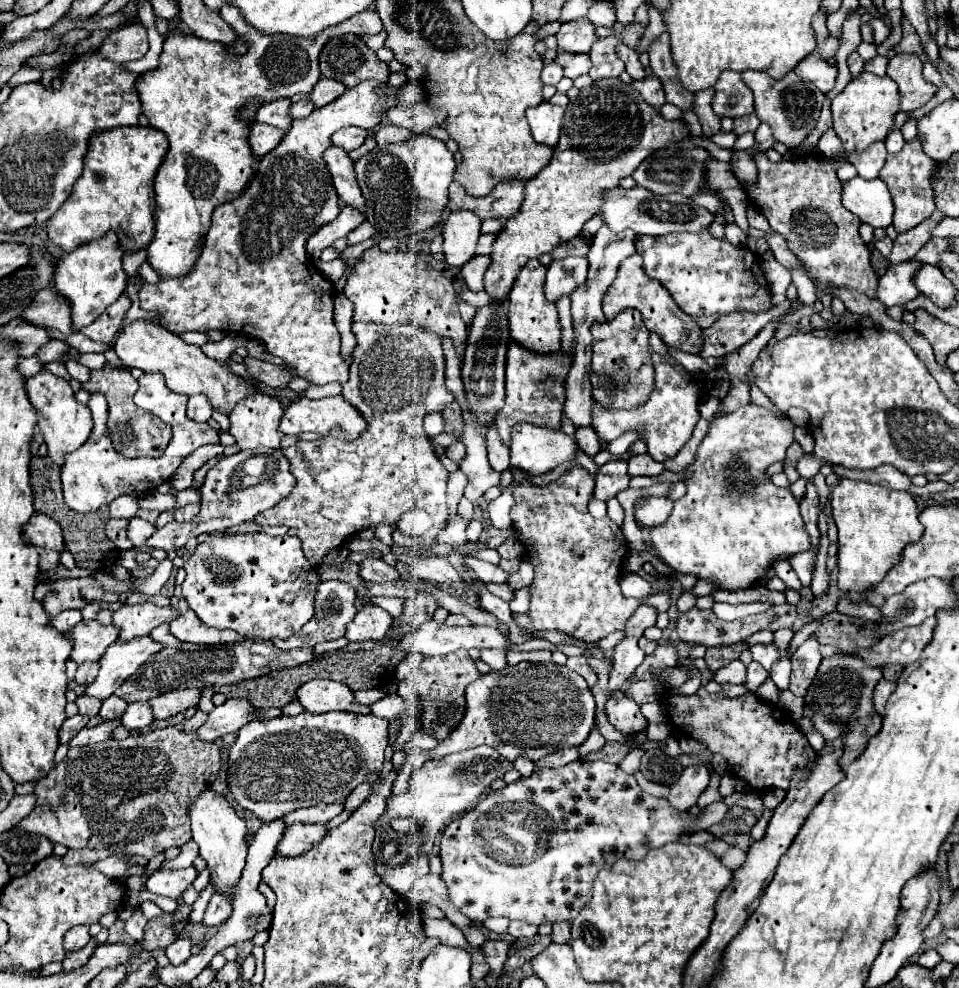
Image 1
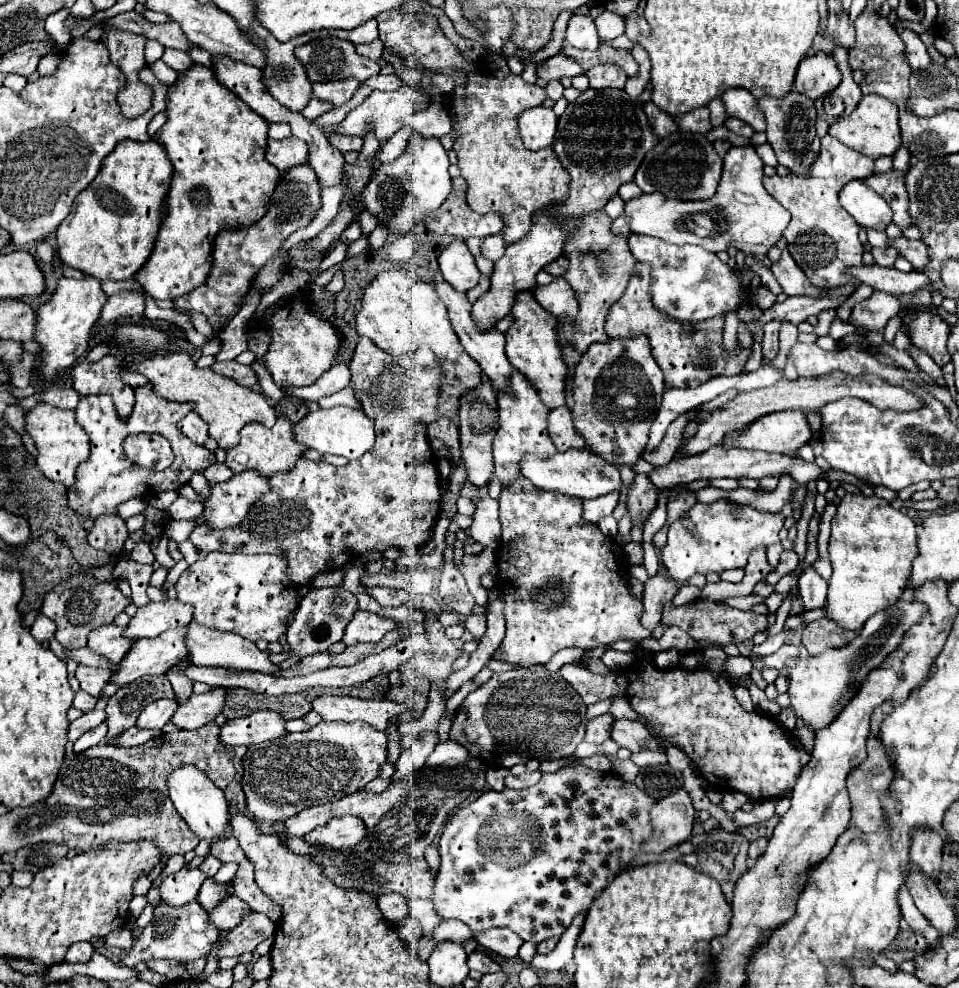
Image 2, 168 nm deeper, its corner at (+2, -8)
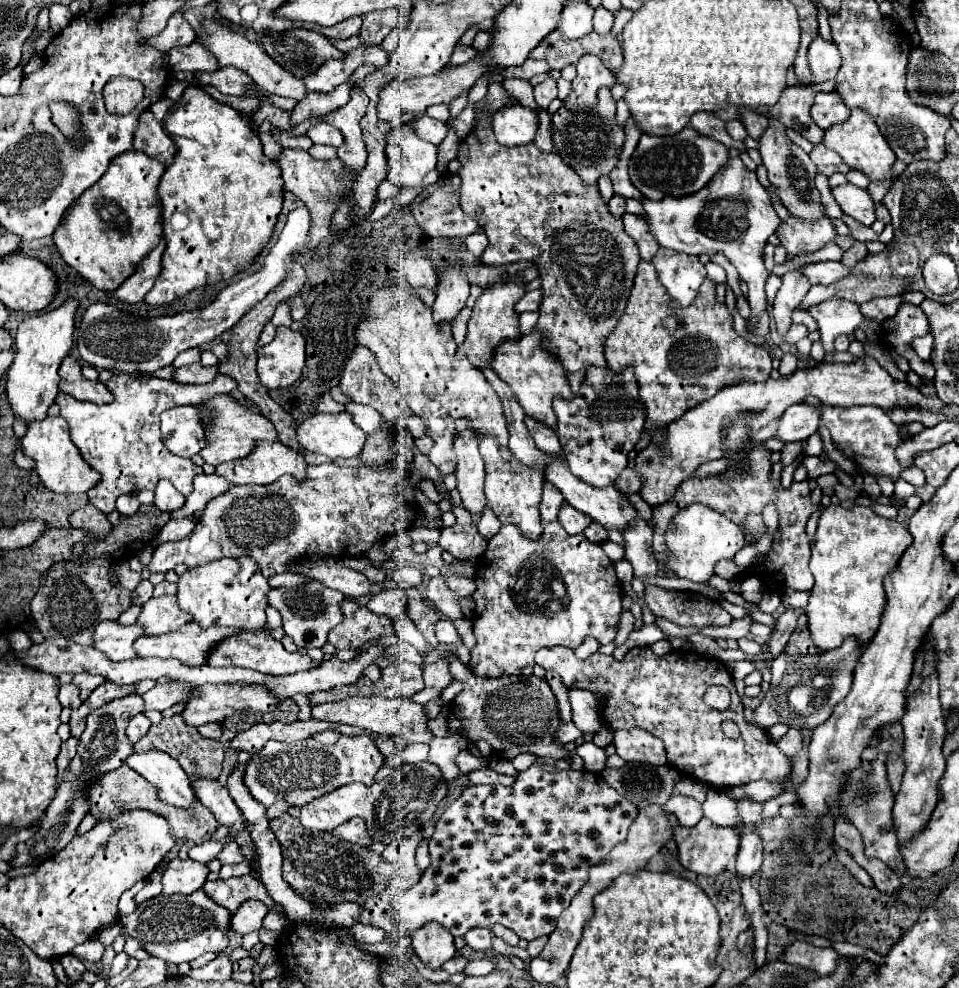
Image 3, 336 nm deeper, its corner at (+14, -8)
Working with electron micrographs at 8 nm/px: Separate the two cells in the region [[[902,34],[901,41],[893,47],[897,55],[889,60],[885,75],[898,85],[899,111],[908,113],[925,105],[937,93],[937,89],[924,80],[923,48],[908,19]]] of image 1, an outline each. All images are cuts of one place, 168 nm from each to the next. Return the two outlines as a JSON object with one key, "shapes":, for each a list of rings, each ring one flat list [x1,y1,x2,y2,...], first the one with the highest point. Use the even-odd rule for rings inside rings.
{"shapes":[[[906,19,906,29,902,31,902,39,893,47,897,53,916,53,921,57,921,61,925,61,923,48,921,48,920,38,917,37,915,29,910,25,910,21]],[[916,53,894,55,889,60,885,75,897,83,899,111,904,113,922,107,937,93,937,89,924,80,923,62]]]}

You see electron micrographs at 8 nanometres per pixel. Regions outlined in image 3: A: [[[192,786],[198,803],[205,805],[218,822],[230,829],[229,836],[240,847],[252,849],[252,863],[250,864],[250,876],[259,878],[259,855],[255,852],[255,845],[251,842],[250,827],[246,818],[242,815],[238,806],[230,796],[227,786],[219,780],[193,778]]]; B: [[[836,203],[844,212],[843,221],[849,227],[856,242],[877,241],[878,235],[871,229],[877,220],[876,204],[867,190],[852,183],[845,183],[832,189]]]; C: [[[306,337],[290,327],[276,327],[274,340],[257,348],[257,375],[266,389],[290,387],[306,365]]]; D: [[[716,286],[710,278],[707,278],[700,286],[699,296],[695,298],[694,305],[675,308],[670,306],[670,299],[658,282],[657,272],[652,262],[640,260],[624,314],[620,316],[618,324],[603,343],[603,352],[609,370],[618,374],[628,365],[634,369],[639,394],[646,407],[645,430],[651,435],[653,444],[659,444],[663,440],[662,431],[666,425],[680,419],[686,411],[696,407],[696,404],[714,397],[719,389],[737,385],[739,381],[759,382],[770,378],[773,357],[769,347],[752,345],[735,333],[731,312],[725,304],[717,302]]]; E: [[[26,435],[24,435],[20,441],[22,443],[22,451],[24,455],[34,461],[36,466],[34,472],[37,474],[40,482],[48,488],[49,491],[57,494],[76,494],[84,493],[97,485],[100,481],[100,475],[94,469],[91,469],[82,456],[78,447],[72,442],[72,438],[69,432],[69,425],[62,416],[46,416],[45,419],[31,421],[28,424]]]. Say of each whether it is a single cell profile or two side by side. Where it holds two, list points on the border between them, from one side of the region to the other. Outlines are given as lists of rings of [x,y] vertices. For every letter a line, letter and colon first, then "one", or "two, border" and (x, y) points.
A: one
B: two, border (844, 214), (857, 220), (870, 227)
C: one
D: one
E: one

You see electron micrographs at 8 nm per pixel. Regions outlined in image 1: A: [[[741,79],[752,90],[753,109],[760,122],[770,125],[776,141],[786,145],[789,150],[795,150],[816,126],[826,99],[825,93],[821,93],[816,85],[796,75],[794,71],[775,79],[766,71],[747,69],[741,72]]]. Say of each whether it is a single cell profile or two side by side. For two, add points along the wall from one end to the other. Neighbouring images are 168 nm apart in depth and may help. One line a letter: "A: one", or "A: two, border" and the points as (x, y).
A: one

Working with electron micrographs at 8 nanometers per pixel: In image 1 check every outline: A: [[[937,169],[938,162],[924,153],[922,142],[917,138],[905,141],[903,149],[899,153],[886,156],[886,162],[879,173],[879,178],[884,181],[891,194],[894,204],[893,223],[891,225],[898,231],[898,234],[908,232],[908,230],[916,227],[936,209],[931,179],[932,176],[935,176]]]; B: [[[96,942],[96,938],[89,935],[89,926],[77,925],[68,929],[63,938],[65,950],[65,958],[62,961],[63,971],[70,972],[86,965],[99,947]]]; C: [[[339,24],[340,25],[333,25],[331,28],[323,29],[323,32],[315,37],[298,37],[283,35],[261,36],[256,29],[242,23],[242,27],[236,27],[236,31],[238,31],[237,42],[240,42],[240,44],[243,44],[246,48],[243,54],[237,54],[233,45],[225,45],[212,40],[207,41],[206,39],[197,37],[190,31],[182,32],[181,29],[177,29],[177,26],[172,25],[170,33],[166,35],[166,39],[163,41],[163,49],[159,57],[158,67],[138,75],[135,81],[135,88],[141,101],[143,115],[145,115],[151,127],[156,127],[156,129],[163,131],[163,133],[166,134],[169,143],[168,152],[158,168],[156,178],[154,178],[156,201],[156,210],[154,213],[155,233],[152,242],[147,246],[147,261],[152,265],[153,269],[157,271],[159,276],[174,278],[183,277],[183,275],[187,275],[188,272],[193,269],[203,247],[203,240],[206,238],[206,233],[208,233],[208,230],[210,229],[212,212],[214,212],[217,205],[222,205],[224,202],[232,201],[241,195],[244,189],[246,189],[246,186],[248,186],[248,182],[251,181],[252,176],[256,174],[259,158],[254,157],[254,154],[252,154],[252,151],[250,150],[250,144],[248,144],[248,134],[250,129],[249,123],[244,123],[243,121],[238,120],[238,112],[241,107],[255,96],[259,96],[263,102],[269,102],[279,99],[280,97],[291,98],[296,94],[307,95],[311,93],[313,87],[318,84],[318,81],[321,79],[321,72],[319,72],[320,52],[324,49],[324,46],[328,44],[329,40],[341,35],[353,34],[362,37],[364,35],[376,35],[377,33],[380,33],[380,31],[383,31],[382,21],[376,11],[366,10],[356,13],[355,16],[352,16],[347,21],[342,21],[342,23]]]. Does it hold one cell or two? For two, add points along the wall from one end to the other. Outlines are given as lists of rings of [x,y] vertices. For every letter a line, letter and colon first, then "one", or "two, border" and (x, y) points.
A: one
B: two, border (91, 937), (81, 948), (65, 952)
C: one

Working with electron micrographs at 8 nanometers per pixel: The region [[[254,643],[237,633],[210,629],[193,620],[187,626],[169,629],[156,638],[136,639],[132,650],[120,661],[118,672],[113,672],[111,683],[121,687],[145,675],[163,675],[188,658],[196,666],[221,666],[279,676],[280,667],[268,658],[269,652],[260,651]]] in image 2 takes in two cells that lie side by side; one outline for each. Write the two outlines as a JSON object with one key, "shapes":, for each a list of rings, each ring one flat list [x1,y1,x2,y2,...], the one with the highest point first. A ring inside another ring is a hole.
{"shapes":[[[191,621,187,625,186,646,189,649,191,664,196,666,221,666,225,669,250,671,279,676,280,667,268,658,269,652,260,651,254,644,237,633,210,629]],[[187,626,167,630,156,638,136,639,130,652,120,661,118,672,113,672,111,683,121,686,129,685,138,678,154,675,163,675,190,657,186,646]]]}

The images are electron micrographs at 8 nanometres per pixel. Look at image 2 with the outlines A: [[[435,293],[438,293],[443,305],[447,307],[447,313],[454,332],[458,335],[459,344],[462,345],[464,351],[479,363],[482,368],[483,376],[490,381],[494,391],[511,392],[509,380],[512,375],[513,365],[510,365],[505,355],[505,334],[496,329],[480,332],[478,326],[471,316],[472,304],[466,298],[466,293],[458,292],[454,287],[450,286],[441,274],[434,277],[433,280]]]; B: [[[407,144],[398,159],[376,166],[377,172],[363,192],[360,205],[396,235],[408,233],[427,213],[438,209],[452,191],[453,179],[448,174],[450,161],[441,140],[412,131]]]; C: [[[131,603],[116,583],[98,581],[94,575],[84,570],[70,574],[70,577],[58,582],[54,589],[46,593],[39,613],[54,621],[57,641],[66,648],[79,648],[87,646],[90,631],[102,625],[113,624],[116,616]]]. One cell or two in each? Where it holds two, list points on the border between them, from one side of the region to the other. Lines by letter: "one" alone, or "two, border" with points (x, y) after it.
A: one
B: one
C: one

